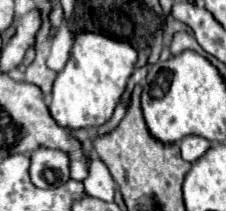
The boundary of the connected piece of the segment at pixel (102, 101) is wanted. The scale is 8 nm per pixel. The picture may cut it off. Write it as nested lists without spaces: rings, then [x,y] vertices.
[[[92,32],[78,34],[72,48],[72,60],[54,80],[48,106],[50,116],[56,120],[56,124],[68,130],[102,126],[110,120],[114,108],[120,104],[120,98],[128,86],[128,78],[136,70],[136,62],[138,52],[126,42]]]

